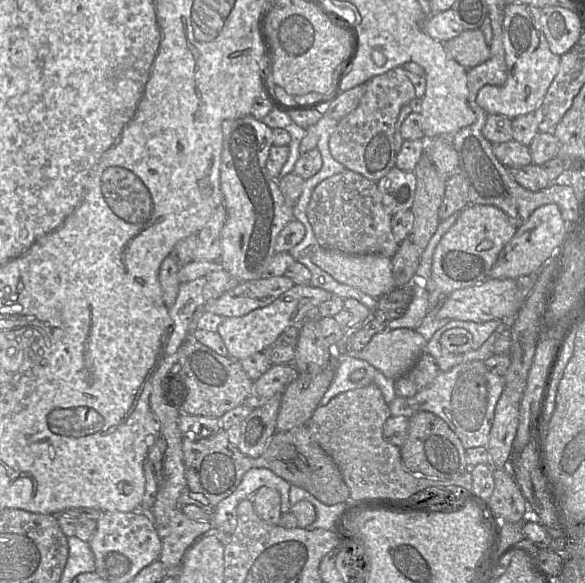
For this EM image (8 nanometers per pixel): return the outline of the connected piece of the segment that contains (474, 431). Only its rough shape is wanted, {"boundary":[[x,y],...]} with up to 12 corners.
{"boundary":[[484,361],[441,371],[392,416],[429,411],[463,447],[487,447],[504,378]]}

